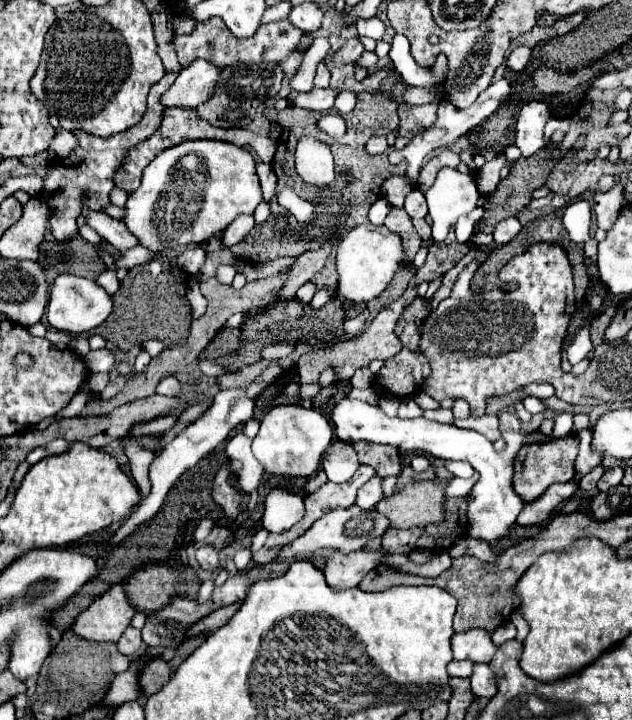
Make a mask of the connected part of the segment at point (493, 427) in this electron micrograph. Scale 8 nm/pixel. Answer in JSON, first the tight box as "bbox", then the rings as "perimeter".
{"bbox":[454,415,500,441],"perimeter":[[[482,415],[478,419],[474,419],[474,417],[455,419],[454,425],[459,428],[474,429],[474,431],[482,433],[484,437],[488,437],[490,441],[496,441],[500,437],[498,417],[496,415]]]}

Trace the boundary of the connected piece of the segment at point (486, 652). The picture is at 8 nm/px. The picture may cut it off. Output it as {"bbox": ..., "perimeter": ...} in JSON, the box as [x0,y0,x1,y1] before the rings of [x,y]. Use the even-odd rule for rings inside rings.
{"bbox":[452,629,496,663],"perimeter":[[[470,629],[466,633],[456,633],[452,637],[454,659],[470,659],[474,663],[490,663],[496,653],[496,645],[490,639],[488,631]]]}

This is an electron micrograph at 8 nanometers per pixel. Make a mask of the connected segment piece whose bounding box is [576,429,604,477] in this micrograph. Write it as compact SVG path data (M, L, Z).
M580 429L576 431L576 437L580 439L580 453L576 459L576 475L582 477L590 473L594 467L598 467L604 459L602 453L592 449L592 429Z

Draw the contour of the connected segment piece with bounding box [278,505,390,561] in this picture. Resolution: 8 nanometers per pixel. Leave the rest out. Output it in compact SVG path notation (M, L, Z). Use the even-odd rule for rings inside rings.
M356 505L348 507L348 509L334 509L328 515L324 515L322 519L318 519L304 535L300 535L292 545L284 547L280 551L280 561L286 559L306 559L310 555L314 555L320 549L332 549L332 551L342 551L342 553L352 553L352 551L360 551L366 547L368 539L372 537L382 537L386 533L386 529L390 527L388 517L380 515L376 509L360 509Z

